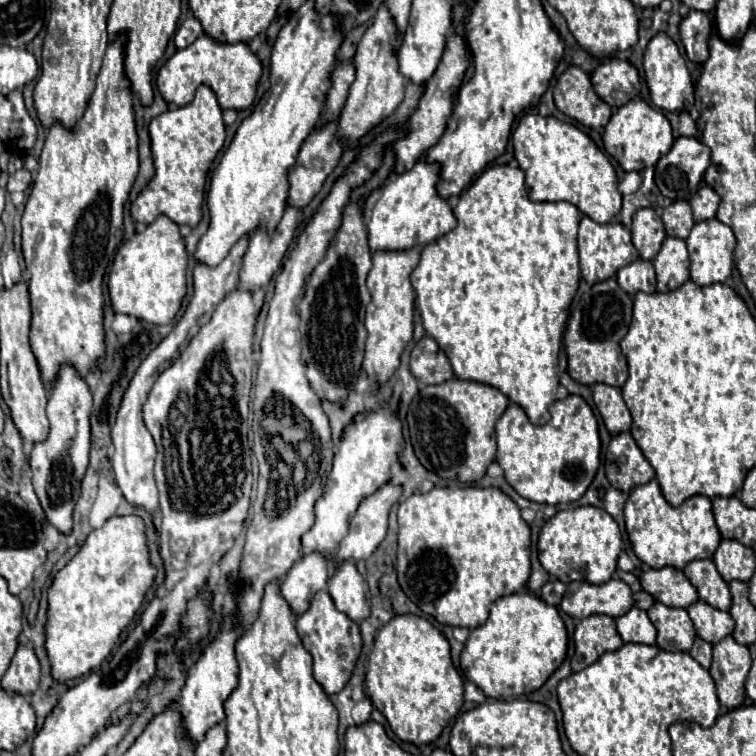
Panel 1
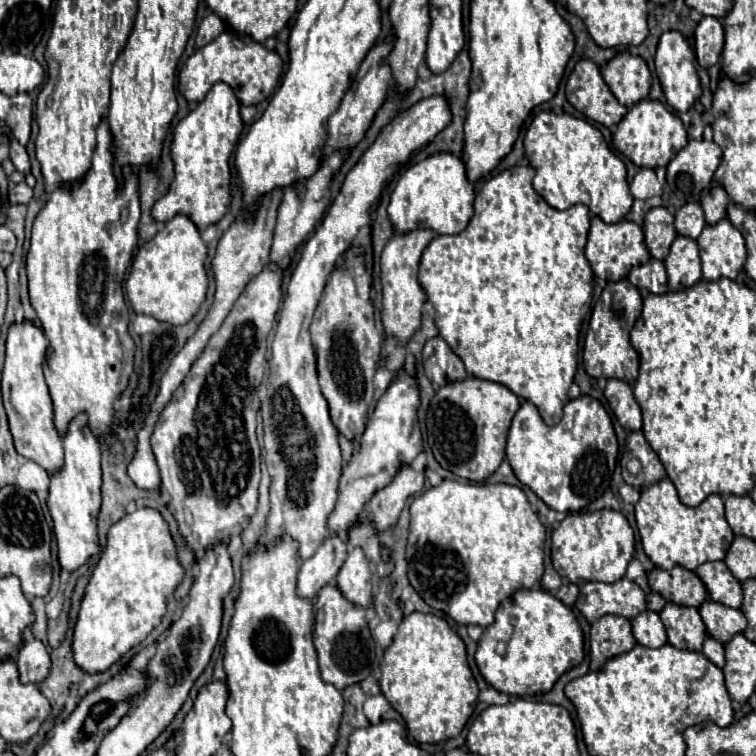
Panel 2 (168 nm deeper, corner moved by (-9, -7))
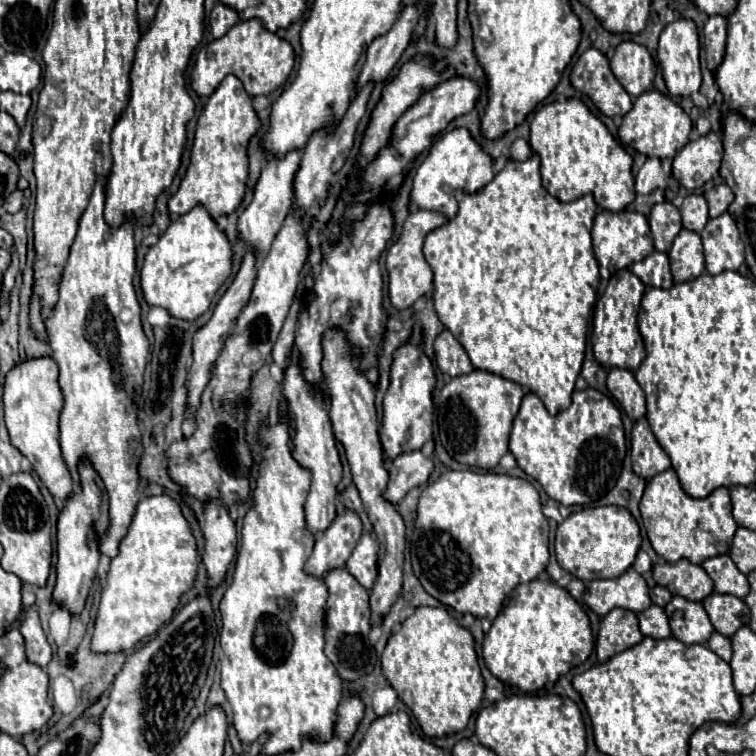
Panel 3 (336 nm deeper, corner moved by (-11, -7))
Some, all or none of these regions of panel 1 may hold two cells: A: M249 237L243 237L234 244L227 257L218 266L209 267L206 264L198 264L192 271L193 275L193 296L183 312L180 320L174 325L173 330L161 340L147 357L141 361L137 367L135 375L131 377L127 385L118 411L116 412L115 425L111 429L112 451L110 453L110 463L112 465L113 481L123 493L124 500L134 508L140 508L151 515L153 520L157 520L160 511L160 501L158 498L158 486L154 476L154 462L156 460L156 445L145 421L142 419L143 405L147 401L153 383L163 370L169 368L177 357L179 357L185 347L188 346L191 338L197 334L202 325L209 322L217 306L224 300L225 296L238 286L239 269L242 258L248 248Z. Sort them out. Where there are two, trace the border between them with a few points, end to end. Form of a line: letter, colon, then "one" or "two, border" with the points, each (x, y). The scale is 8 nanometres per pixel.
A: one

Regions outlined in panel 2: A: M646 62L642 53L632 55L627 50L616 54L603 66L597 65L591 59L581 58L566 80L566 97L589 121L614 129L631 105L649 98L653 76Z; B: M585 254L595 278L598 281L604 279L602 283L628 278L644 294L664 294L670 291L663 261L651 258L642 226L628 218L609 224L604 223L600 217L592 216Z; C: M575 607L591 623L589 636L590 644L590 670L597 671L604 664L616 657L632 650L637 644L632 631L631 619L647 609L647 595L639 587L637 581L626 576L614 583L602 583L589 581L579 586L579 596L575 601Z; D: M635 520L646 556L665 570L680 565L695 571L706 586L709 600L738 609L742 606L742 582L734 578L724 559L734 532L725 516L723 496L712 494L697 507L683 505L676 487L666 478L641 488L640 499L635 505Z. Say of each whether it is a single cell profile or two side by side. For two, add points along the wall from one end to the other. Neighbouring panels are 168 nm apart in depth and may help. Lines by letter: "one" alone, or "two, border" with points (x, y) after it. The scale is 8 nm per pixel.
A: two, border (601, 66), (601, 76), (609, 90), (627, 108)
B: two, border (651, 258), (638, 266), (634, 266), (627, 273), (627, 277)
C: two, border (630, 619), (620, 614), (609, 613), (603, 614), (591, 623)
D: two, border (722, 560), (702, 562), (694, 570)

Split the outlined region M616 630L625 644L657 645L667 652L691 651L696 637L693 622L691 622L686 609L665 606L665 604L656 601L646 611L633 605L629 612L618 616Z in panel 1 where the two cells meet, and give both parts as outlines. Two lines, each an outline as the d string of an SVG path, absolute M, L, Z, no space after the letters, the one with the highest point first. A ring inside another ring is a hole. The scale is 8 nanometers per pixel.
M655 601L646 612L657 630L656 645L659 648L667 652L691 651L696 632L686 609Z
M633 605L629 612L618 616L616 630L625 644L656 645L657 630L645 610Z

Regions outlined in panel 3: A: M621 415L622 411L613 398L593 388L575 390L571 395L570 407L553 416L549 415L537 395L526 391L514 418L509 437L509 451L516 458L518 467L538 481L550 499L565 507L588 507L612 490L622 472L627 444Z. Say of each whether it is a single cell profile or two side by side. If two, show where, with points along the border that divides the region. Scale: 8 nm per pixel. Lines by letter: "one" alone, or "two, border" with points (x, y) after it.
A: one

